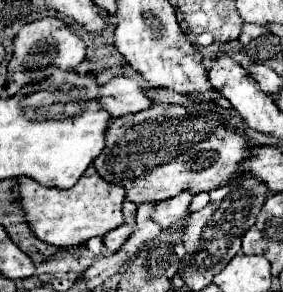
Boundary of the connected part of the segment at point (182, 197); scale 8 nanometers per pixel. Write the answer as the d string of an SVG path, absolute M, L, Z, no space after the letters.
M182 191L176 197L170 197L166 201L160 201L158 203L158 211L154 213L154 221L158 225L162 225L164 229L176 225L178 221L182 221L188 215L190 201L192 201L192 193L190 191Z

